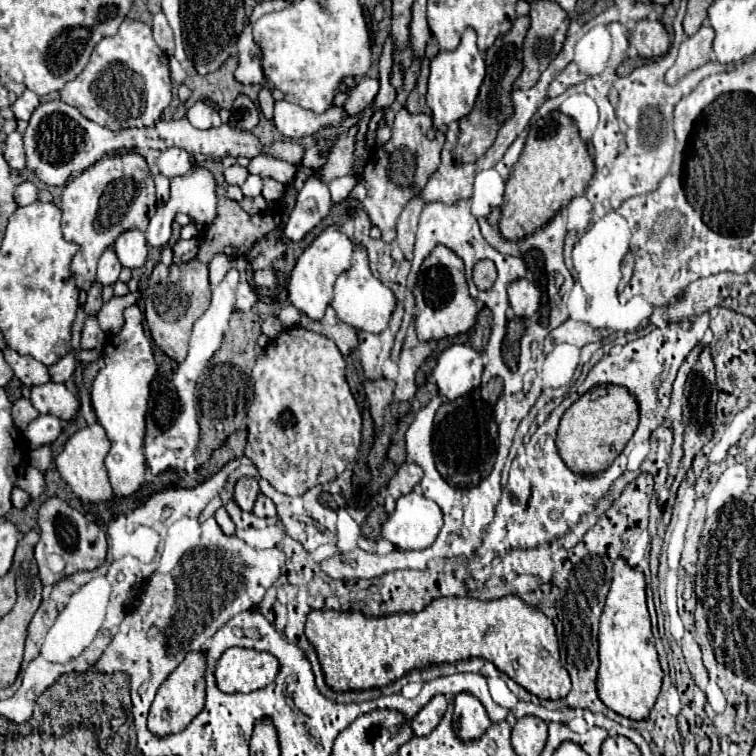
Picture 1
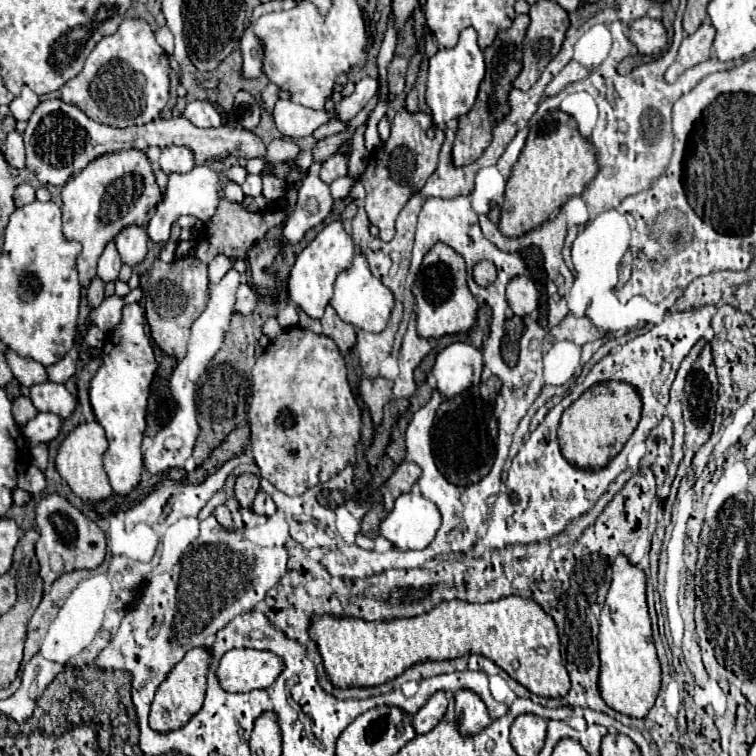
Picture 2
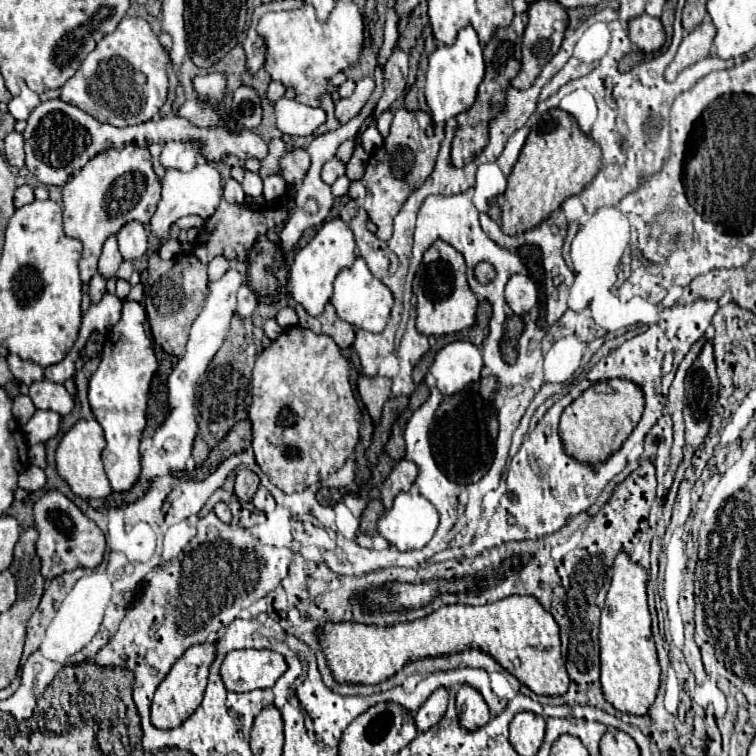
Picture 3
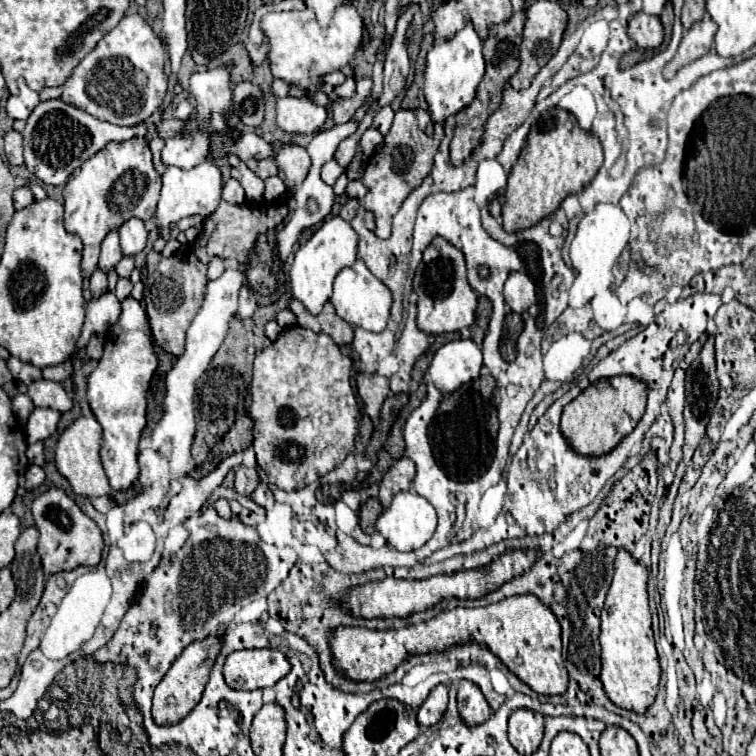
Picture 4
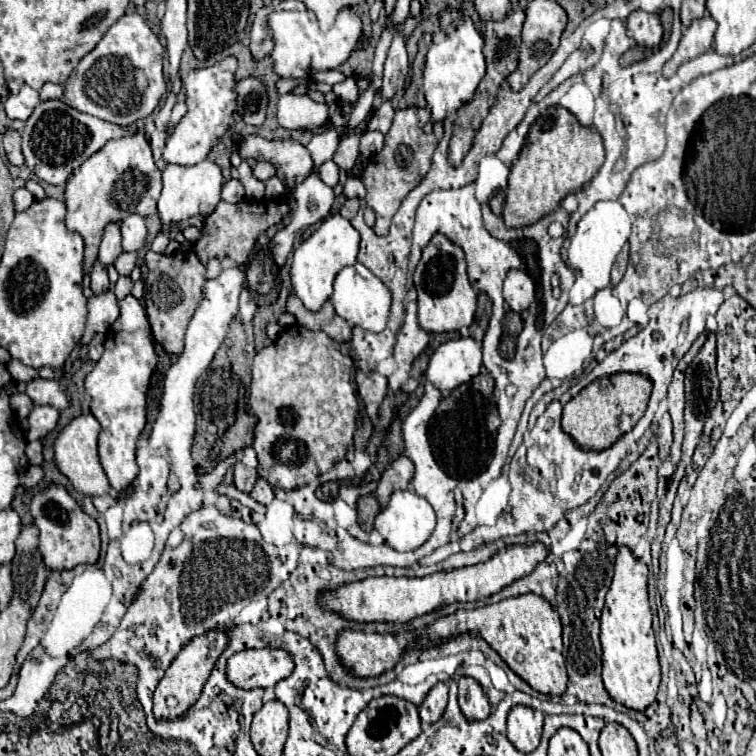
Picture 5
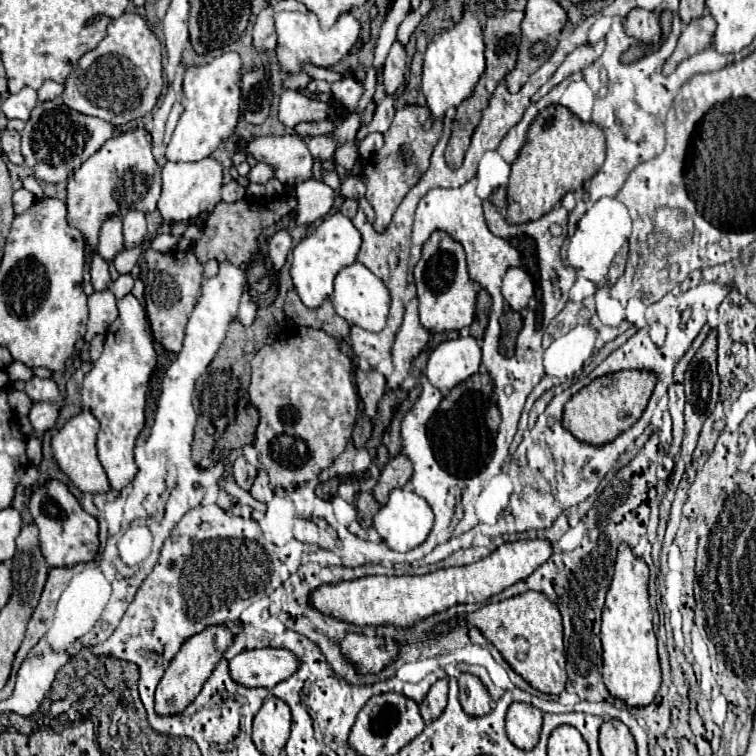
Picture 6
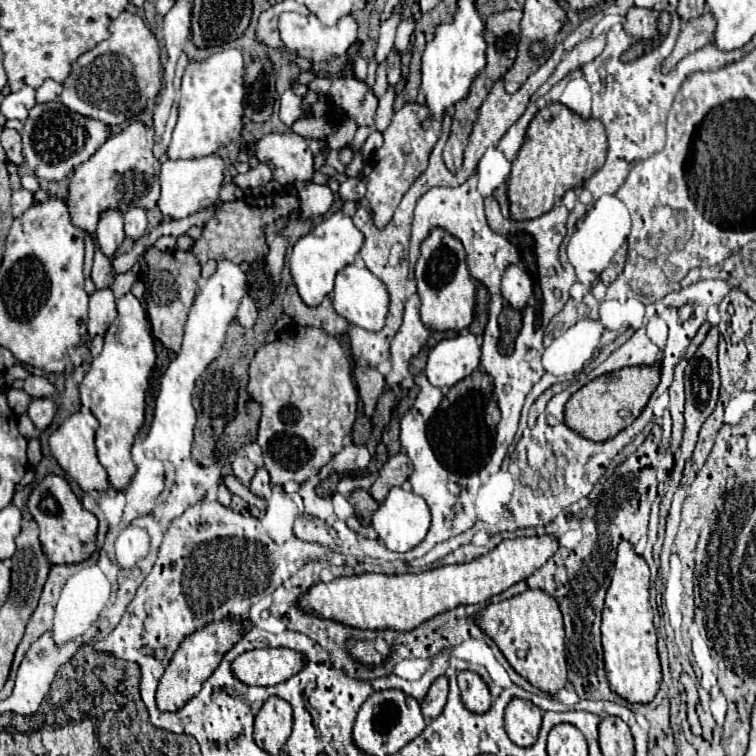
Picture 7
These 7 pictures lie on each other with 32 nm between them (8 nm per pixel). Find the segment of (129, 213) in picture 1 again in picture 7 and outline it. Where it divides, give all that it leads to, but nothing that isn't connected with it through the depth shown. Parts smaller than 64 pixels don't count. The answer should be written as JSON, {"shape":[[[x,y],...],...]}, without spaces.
{"shape":[[[132,122],[120,134],[110,136],[94,156],[80,164],[68,184],[68,212],[74,226],[84,230],[90,238],[96,236],[100,214],[106,210],[126,212],[132,206],[152,210],[160,198],[160,162],[152,154],[152,134],[154,130]]]}

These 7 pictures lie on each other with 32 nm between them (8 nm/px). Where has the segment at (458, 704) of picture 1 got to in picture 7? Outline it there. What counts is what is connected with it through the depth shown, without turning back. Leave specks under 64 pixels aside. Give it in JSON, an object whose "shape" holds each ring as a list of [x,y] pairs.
{"shape":[[[460,672],[458,674],[458,686],[464,706],[474,714],[484,714],[492,706],[492,696],[488,692],[488,686],[484,680],[474,672]]]}

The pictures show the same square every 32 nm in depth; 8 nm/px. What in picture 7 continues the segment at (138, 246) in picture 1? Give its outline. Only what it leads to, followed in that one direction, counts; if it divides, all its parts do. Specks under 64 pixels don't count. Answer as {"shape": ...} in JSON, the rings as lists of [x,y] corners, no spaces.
{"shape":[[[130,208],[124,214],[124,232],[126,232],[126,238],[130,238],[132,242],[138,242],[146,234],[146,210]]]}

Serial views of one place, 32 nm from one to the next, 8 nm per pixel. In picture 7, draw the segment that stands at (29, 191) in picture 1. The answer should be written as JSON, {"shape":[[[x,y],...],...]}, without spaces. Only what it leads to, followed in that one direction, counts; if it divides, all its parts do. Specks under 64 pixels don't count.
{"shape":[[[20,188],[20,190],[16,190],[16,192],[12,194],[12,214],[14,214],[14,216],[24,214],[32,204],[34,204],[34,194],[32,194],[32,192]]]}

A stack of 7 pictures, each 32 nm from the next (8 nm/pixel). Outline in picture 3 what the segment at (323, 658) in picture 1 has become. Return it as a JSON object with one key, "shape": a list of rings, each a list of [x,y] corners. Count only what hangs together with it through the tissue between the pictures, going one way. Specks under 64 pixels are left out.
{"shape":[[[508,596],[484,606],[448,604],[424,618],[392,626],[324,622],[318,636],[328,668],[338,684],[380,684],[408,662],[428,656],[452,656],[474,648],[492,656],[538,696],[564,696],[570,686],[560,654],[560,628],[534,596]]]}

